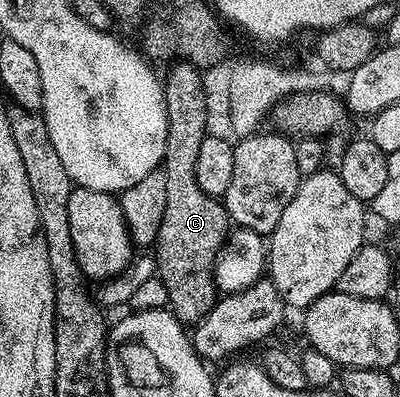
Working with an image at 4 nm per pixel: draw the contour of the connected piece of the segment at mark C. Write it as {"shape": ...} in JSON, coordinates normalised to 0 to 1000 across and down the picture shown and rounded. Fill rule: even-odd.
{"shape":[[[443,156],[423,194],[408,202],[423,300],[408,406],[418,484],[415,526],[388,612],[388,665],[408,720],[418,720],[420,773],[463,821],[500,816],[548,753],[535,675],[578,574],[560,511],[508,489],[488,448],[488,398],[523,312],[523,262],[513,254],[513,212],[503,191],[505,184],[475,159]]]}

